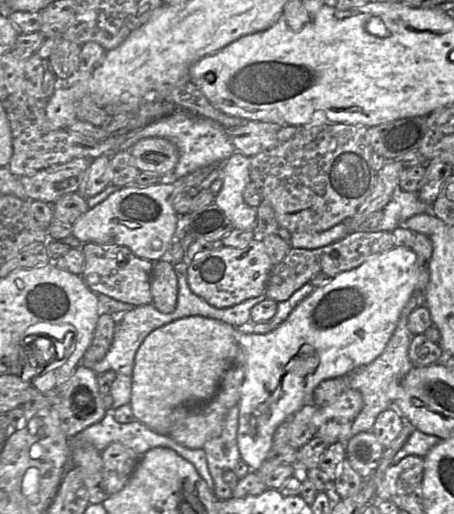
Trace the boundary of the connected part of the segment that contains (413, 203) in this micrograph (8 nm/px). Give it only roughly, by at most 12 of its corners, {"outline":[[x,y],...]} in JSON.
{"outline":[[397,188],[373,230],[392,232],[410,217],[428,211],[417,191]]}

